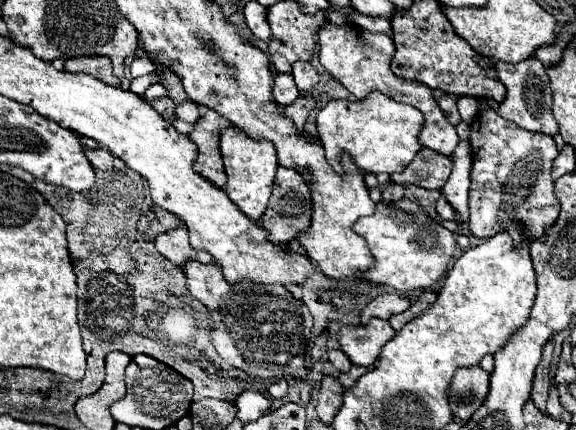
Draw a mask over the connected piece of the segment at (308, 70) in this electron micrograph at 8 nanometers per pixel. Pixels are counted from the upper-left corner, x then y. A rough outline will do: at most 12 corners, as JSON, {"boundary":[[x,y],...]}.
{"boundary":[[311,62],[293,64],[293,78],[301,92],[311,92],[319,72]]}

